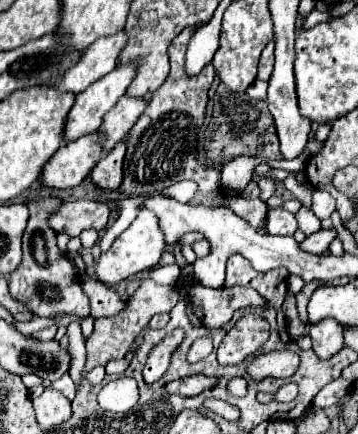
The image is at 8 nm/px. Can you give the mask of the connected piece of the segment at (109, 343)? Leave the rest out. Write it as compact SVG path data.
M141 279L141 285L127 299L127 305L125 305L125 309L121 313L117 313L115 317L99 317L99 319L95 319L95 329L85 339L85 347L87 347L85 369L89 371L95 365L107 365L109 361L123 359L125 353L135 345L135 341L139 339L141 331L147 327L147 323L151 321L151 317L155 313L165 313L165 311L169 313L175 307L177 301L179 301L177 287L165 287L165 285L153 283L151 279Z

